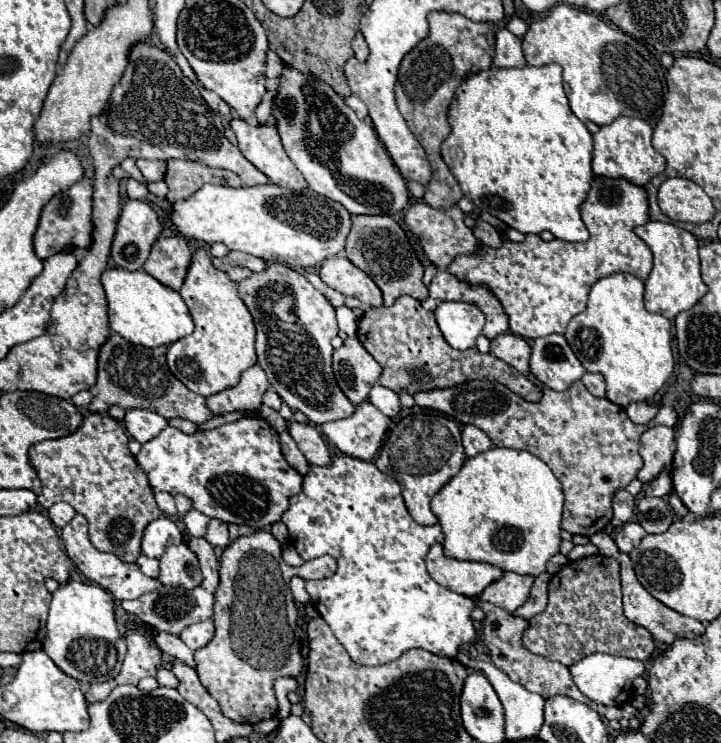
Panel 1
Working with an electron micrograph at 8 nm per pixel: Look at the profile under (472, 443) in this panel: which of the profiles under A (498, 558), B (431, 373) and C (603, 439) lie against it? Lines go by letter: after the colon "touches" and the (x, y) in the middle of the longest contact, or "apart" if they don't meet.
A: touches (480, 453)
B: apart
C: touches (482, 430)

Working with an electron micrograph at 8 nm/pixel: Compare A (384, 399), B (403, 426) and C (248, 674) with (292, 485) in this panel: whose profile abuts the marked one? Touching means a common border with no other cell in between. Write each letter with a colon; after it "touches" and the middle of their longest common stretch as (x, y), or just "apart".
A: apart
B: apart
C: touches (262, 529)

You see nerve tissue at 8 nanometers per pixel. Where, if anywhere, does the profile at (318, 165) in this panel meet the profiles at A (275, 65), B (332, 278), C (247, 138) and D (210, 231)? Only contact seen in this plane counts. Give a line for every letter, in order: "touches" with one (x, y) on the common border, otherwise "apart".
A: touches (281, 71)
B: apart
C: touches (288, 157)
D: touches (330, 199)

